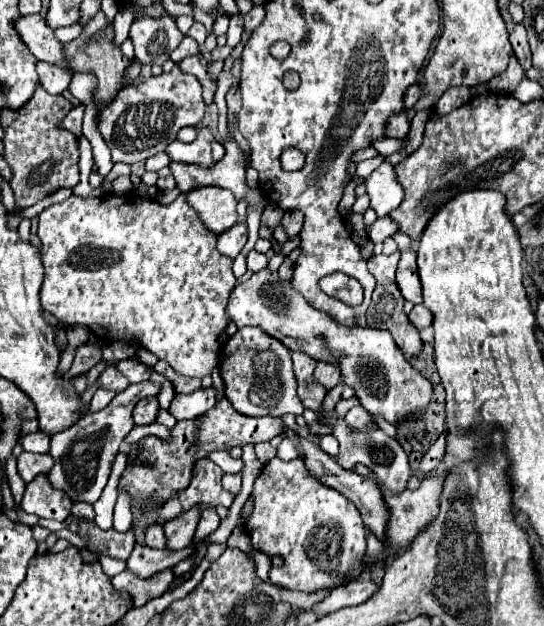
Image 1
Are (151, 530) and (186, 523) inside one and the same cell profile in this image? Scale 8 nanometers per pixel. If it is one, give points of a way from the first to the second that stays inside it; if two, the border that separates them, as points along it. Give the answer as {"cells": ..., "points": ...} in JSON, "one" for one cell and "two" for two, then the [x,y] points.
{"cells":"two","points":[[162,525],[162,529],[164,530],[166,538],[166,549]]}

